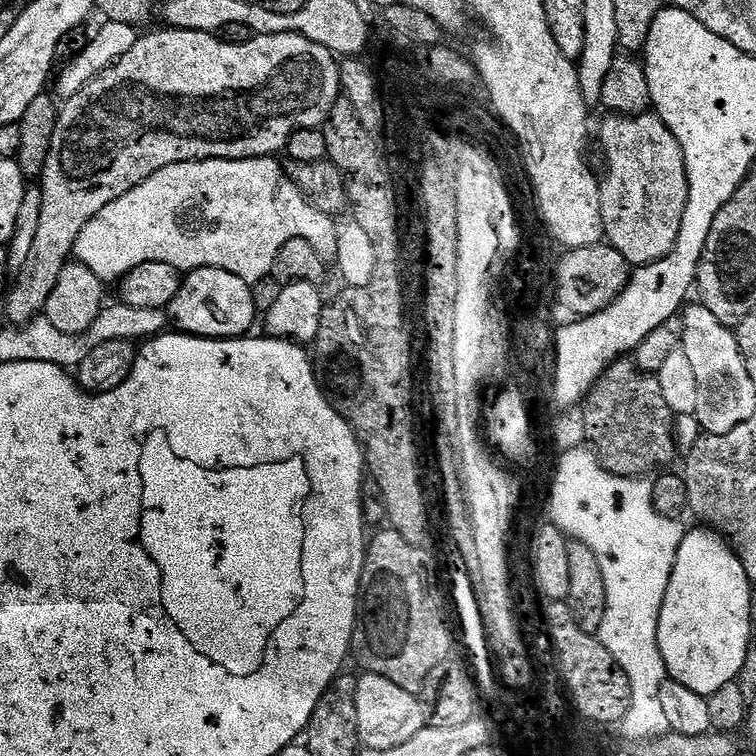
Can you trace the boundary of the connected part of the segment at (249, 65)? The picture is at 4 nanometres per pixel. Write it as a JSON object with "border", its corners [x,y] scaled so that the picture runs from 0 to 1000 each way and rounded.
{"border":[[[222,37],[216,41],[201,42],[197,48],[187,46],[177,56],[177,61],[172,61],[172,66],[167,66],[167,71],[157,74],[138,94],[128,95],[126,103],[107,122],[89,128],[83,134],[74,155],[71,188],[66,188],[66,204],[61,208],[58,228],[50,234],[50,247],[56,257],[56,288],[50,292],[50,306],[40,336],[34,336],[33,349],[20,364],[22,365],[21,373],[11,389],[11,399],[5,405],[12,430],[34,430],[57,414],[61,399],[66,399],[66,389],[71,384],[71,378],[77,378],[77,368],[82,362],[82,357],[97,343],[103,310],[108,310],[114,294],[119,294],[119,288],[128,286],[134,278],[140,278],[140,272],[146,272],[146,267],[156,267],[156,262],[161,262],[161,257],[172,257],[172,251],[177,251],[177,246],[193,241],[193,235],[209,230],[209,225],[220,225],[220,220],[235,214],[364,208],[380,197],[384,177],[401,169],[423,169],[434,157],[442,135],[451,131],[450,85],[446,75],[431,61],[426,61],[421,56],[410,56],[410,50],[399,50],[394,45],[380,42],[361,48],[335,46],[332,56],[302,58],[290,46],[278,42],[242,42],[238,37]]]}

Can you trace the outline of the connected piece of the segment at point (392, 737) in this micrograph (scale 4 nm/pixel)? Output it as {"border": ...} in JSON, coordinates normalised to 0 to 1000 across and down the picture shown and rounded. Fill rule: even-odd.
{"border":[[[481,892],[471,901],[474,929],[474,971],[481,989],[516,992],[516,987],[532,987],[532,981],[548,976],[562,960],[561,933],[557,922],[548,915],[532,913],[504,894]]]}

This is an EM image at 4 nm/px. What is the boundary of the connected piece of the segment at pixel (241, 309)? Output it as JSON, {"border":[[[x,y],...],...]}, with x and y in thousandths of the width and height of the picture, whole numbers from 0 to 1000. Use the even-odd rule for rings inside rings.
{"border":[[[255,354],[242,366],[235,389],[225,405],[225,423],[234,429],[239,440],[250,444],[271,447],[323,447],[329,443],[333,427],[341,423],[341,414],[333,393],[333,377],[328,376],[315,362],[304,362],[304,357],[287,354]]]}

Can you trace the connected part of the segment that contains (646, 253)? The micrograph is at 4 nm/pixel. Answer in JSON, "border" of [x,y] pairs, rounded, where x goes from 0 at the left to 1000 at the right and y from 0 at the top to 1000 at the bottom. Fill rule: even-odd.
{"border":[[[866,151],[800,155],[794,164],[794,196],[799,200],[800,217],[794,261],[803,321],[836,352],[882,345],[886,331],[897,320],[910,266],[902,193]]]}

